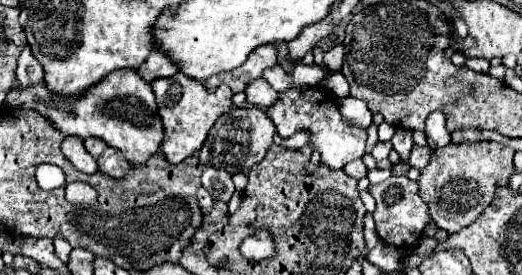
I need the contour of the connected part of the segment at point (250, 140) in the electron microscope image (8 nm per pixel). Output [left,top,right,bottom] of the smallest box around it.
[199,107,275,175]

